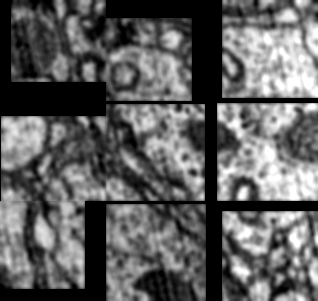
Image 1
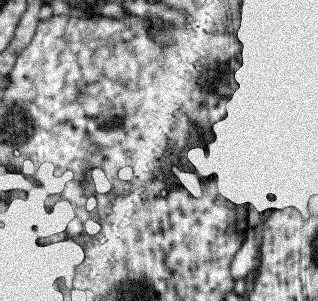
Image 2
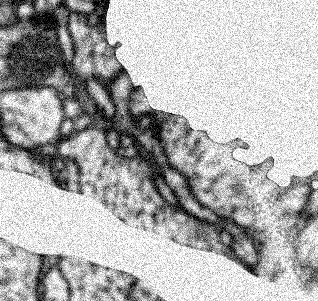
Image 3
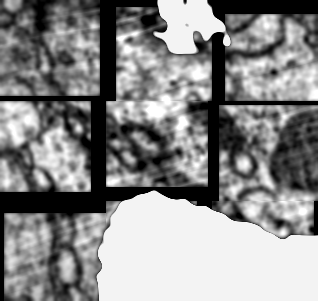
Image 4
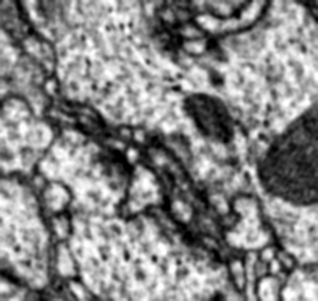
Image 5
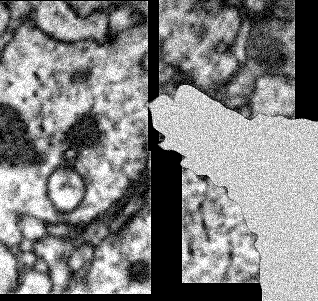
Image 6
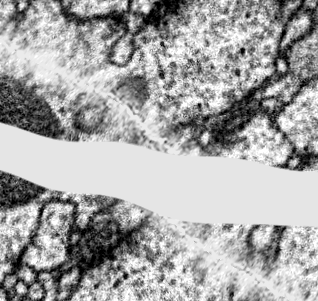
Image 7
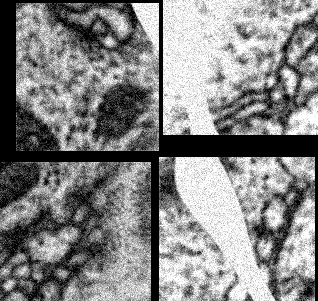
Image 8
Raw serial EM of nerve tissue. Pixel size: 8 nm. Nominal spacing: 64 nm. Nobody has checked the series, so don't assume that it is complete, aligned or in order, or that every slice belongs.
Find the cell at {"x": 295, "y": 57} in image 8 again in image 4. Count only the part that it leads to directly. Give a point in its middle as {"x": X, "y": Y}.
{"x": 27, "y": 19}

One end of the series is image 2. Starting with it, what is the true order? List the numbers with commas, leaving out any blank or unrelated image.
2, 1, 3, 6, 4, 7, 5, 8

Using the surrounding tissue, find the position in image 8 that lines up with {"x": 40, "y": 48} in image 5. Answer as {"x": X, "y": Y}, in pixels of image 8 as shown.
{"x": 301, "y": 35}

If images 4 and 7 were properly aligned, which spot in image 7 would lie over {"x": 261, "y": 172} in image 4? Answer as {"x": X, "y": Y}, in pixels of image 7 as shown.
{"x": 66, "y": 132}

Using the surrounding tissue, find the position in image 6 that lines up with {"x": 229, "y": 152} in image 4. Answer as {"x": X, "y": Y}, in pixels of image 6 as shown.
{"x": 83, "y": 149}

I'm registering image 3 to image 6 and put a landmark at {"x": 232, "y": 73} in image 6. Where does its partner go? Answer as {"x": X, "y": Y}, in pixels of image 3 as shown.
{"x": 80, "y": 80}

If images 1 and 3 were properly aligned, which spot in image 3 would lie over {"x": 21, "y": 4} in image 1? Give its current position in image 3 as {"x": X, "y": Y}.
{"x": 24, "y": 19}

